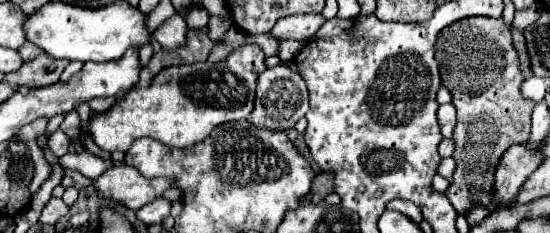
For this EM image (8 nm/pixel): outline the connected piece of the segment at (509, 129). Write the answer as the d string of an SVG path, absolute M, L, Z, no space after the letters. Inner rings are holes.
M466 17L458 23L452 23L450 27L444 27L438 33L436 41L436 61L442 73L442 87L446 87L452 93L452 103L458 111L458 123L454 129L454 183L446 189L446 197L454 205L454 209L466 217L466 211L474 203L482 203L482 207L498 207L494 199L490 199L490 187L494 187L494 171L500 163L502 153L518 143L518 135L526 141L530 135L530 113L534 107L534 101L526 99L520 91L524 83L524 75L520 69L518 51L514 49L510 29L504 25L502 19L490 19L490 17ZM466 169L472 169L472 177L466 175Z

